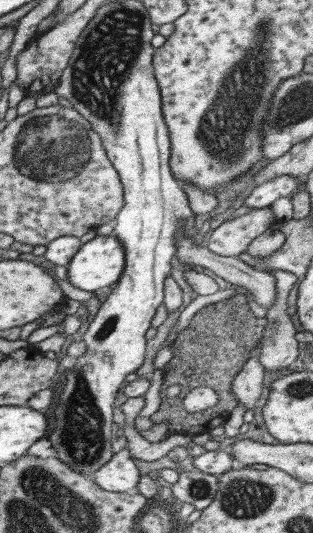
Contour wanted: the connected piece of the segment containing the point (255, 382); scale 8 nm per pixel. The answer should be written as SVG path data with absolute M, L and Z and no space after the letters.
M260 340L257 347L251 352L250 358L243 364L241 370L230 383L229 390L237 403L245 409L252 409L261 395L263 385L263 366L258 362Z

